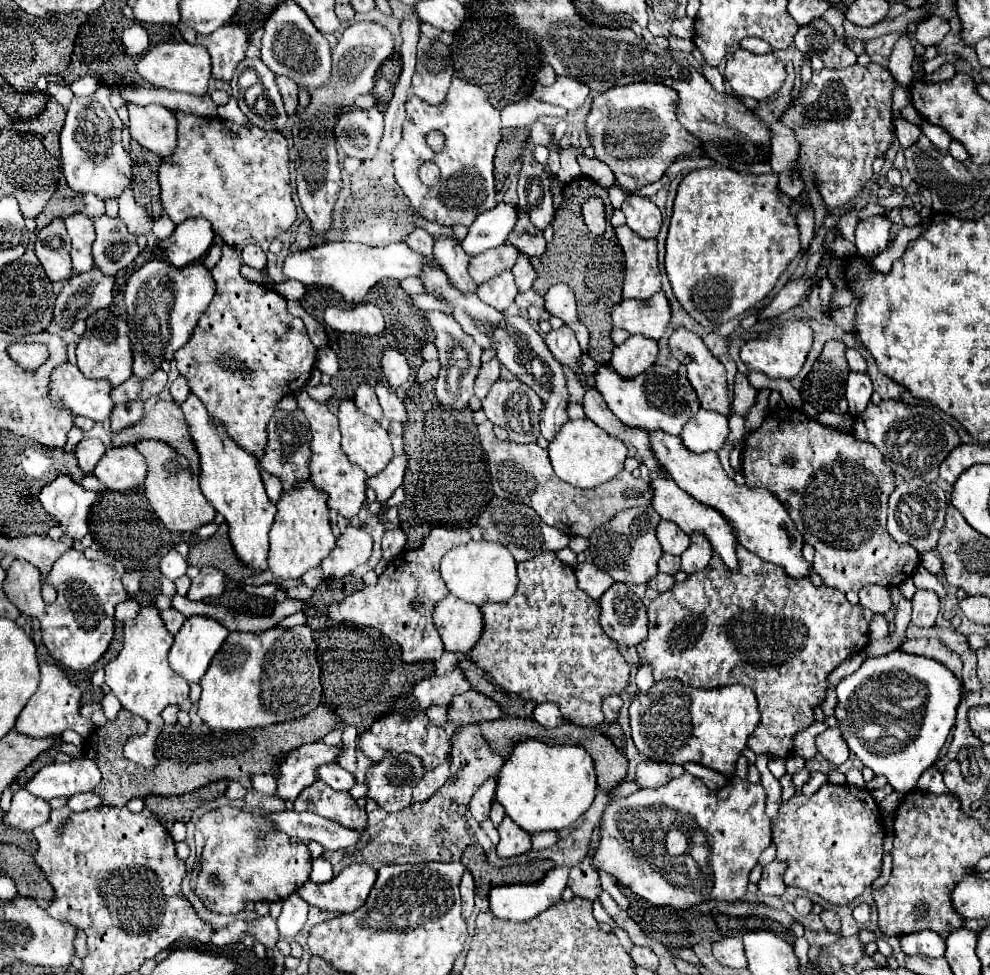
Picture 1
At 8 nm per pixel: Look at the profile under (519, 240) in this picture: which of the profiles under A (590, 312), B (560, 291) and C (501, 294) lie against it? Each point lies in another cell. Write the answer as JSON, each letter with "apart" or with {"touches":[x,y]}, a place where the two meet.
{"A":{"touches":[542,254]},"B":"apart","C":"apart"}

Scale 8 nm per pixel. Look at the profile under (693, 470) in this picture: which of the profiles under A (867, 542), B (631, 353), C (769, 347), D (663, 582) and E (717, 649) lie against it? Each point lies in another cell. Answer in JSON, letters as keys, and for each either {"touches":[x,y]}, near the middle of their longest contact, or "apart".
{"A":{"touches":[782,505]},"B":"apart","C":"apart","D":"apart","E":{"touches":[773,563]}}

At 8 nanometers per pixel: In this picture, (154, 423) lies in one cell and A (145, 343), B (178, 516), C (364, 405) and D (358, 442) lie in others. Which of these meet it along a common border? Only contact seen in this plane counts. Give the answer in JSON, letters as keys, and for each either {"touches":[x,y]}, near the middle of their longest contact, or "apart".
{"A":"apart","B":{"touches":[172,449]},"C":"apart","D":"apart"}

